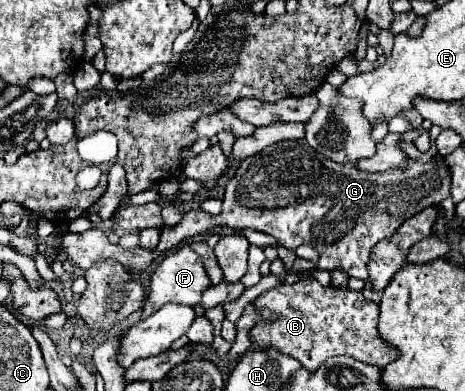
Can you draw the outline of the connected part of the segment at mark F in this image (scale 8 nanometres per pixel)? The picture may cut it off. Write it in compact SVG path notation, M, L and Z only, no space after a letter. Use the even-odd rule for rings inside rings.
M183 245L177 251L169 253L159 263L157 271L153 273L153 277L151 277L151 293L147 297L147 303L145 303L145 309L143 309L143 317L149 317L157 309L161 309L165 303L181 303L181 305L195 307L195 305L201 303L203 291L207 291L209 287L211 287L211 279L205 273L201 257L189 245Z

